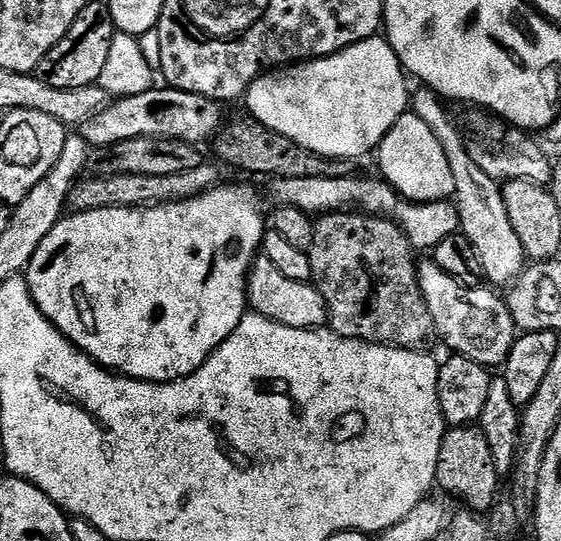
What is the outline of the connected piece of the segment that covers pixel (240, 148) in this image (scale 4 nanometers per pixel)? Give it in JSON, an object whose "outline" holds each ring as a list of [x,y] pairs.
{"outline":[[[246,119],[246,121],[239,122],[238,125],[231,126],[226,133],[225,131],[226,129],[216,138],[215,144],[217,143],[217,153],[227,164],[234,165],[237,169],[246,169],[249,173],[267,173],[263,175],[268,175],[270,178],[319,176],[326,172],[326,162],[322,160],[322,158],[308,153],[307,150],[295,144],[291,139],[287,139],[283,135],[271,131],[265,125],[260,125],[258,121]]]}

